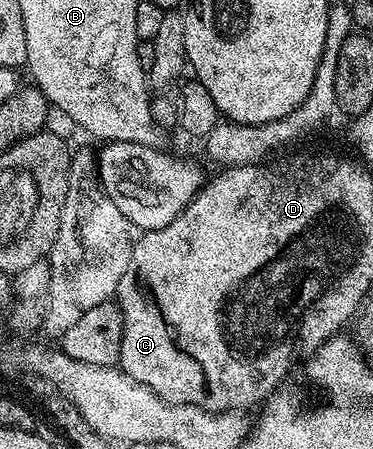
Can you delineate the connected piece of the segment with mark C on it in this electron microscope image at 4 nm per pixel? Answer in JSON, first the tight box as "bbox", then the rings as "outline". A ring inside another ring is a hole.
{"bbox":[115,258,201,400],"outline":[[[135,258],[129,259],[131,270],[123,274],[123,284],[118,284],[115,303],[121,309],[123,334],[121,335],[121,354],[119,368],[137,382],[146,384],[161,400],[168,396],[201,396],[201,376],[197,366],[189,360],[191,354],[167,334],[153,298],[157,298],[155,288],[139,270]]]}

